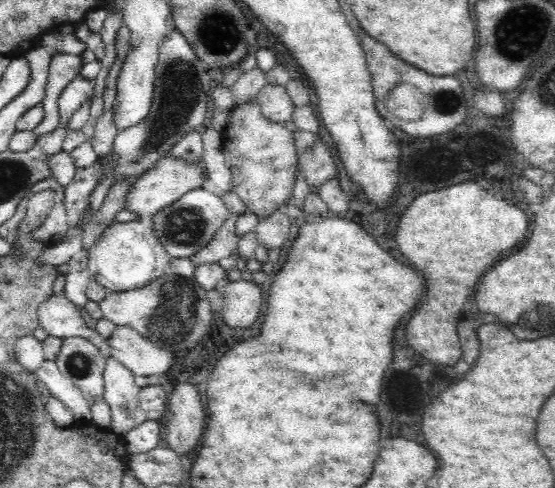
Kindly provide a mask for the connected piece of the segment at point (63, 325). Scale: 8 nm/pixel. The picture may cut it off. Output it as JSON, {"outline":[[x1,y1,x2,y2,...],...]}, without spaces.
{"outline":[[51,295,39,304,38,321,51,336,60,339,83,337,91,341,106,358,111,356,108,339,87,325,77,306,65,295]]}

